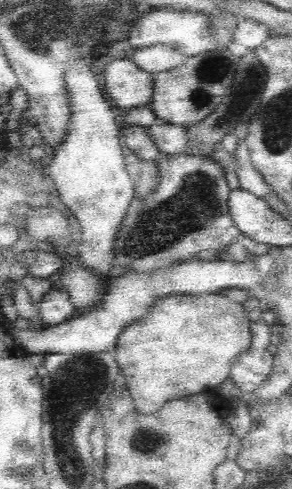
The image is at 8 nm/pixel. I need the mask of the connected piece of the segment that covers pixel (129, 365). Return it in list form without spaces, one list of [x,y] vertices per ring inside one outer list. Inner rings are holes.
[[[226,293],[210,295],[170,295],[154,301],[150,313],[142,319],[130,323],[118,337],[114,359],[120,367],[120,377],[124,387],[134,399],[138,413],[150,415],[156,413],[166,401],[190,397],[196,393],[216,393],[226,379],[230,379],[230,367],[234,359],[248,351],[252,345],[250,317],[244,311],[242,303],[232,301]]]

